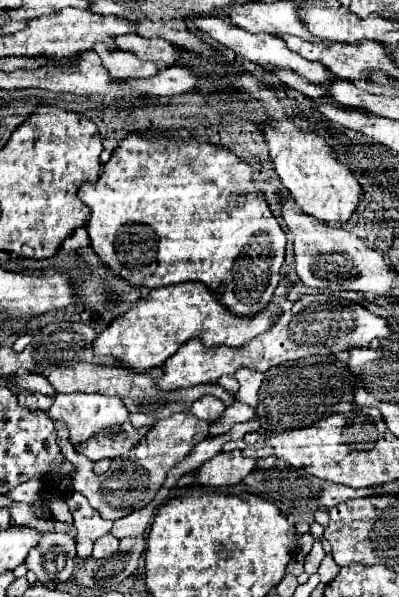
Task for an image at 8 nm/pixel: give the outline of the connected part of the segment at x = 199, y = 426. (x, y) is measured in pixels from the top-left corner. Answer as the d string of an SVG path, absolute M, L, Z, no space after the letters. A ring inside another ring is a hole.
M174 413L168 419L158 421L148 433L146 437L142 437L140 445L136 445L126 457L118 457L112 459L110 469L104 475L96 475L92 469L88 469L88 461L86 457L82 457L80 453L76 453L74 445L68 441L66 437L66 425L58 425L58 421L54 421L56 427L56 435L58 435L58 445L62 449L62 455L76 467L76 475L74 475L74 491L82 493L88 503L106 519L120 519L130 515L136 509L144 509L154 495L158 493L158 489L162 487L166 473L180 461L184 459L196 443L204 441L208 437L210 431L210 421L202 421L196 415L188 413ZM104 497L110 503L104 503Z

